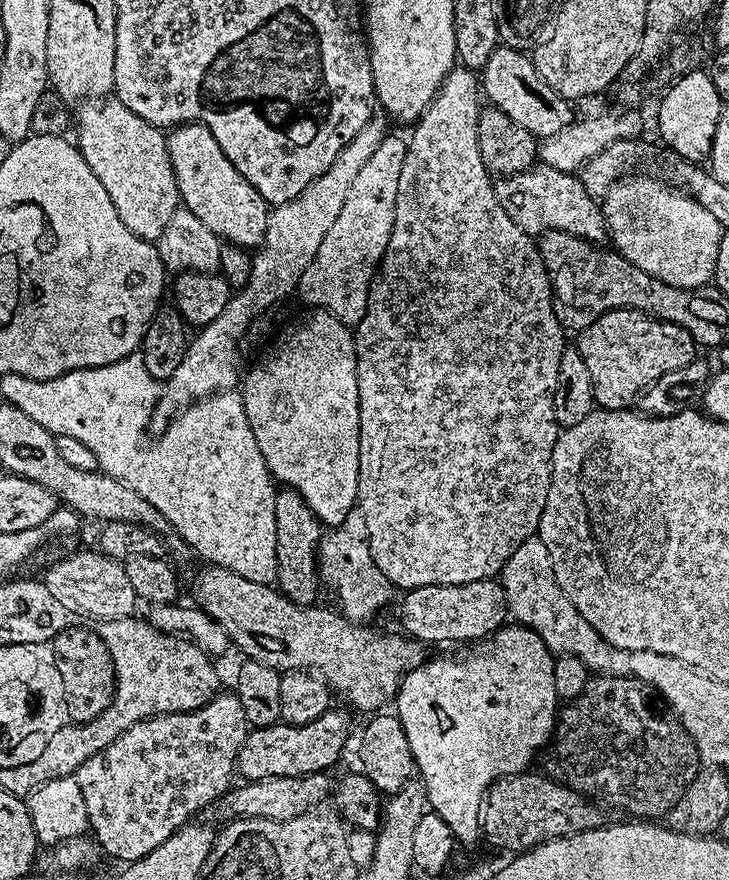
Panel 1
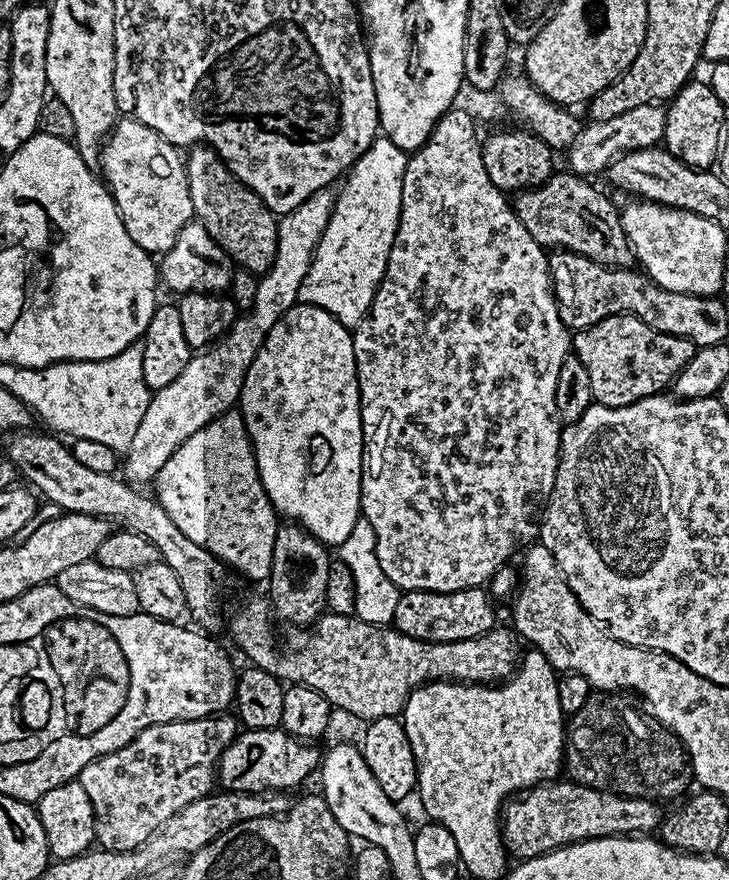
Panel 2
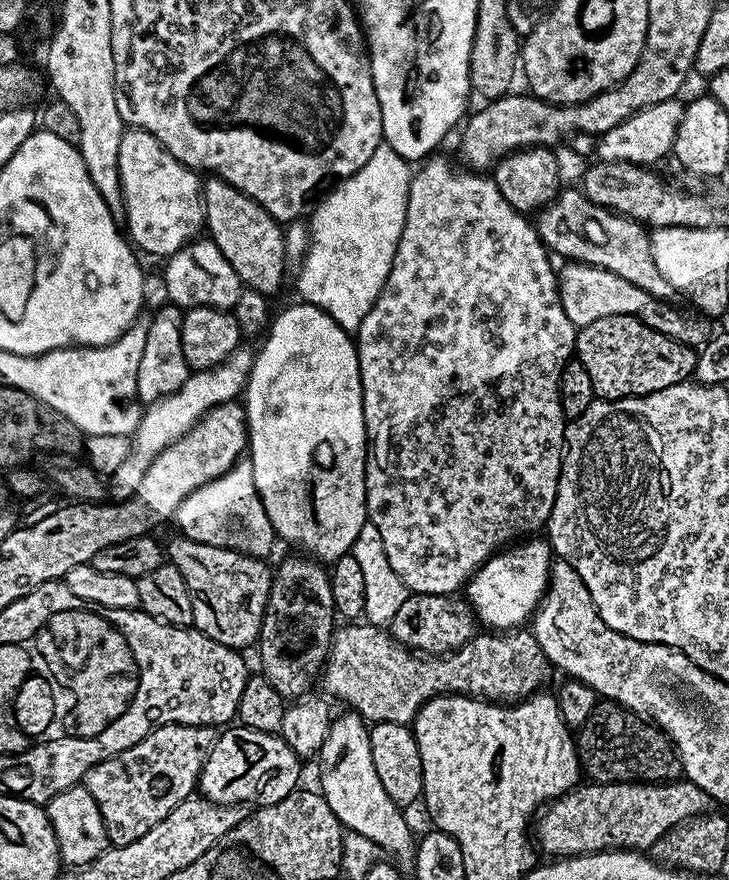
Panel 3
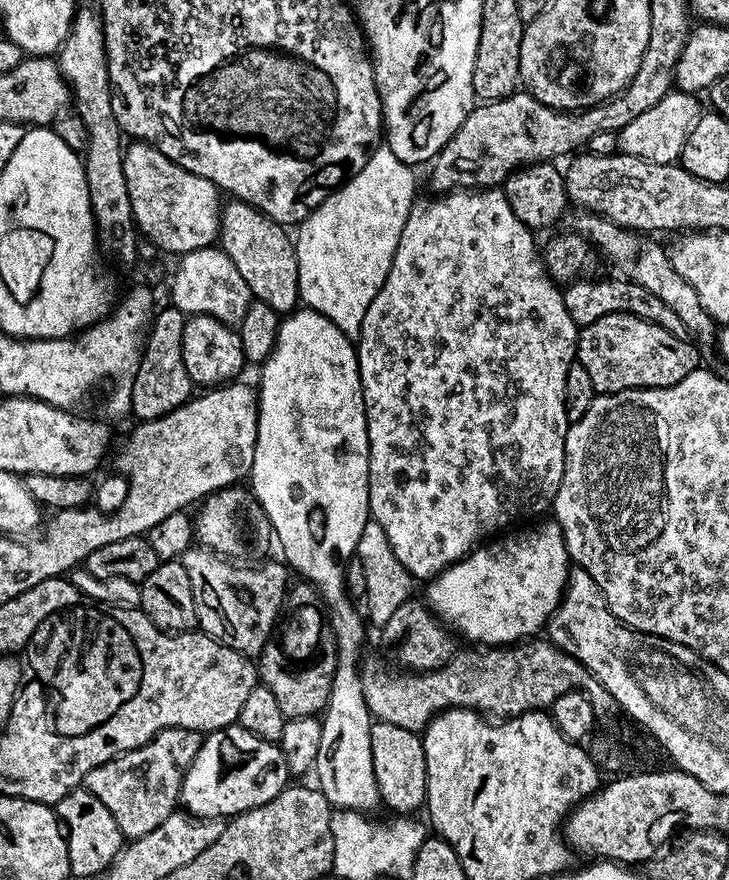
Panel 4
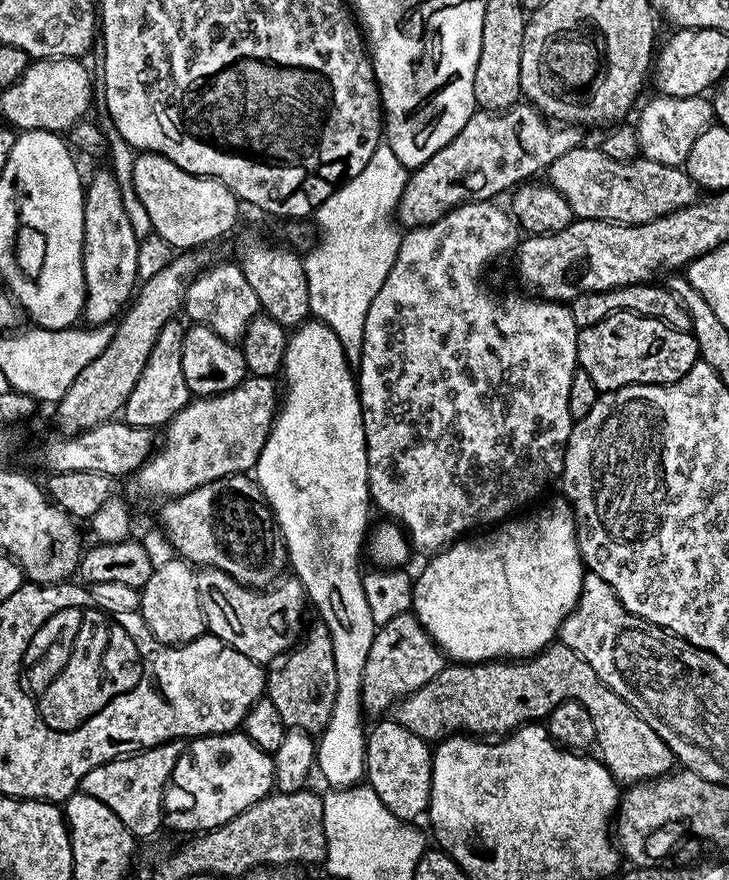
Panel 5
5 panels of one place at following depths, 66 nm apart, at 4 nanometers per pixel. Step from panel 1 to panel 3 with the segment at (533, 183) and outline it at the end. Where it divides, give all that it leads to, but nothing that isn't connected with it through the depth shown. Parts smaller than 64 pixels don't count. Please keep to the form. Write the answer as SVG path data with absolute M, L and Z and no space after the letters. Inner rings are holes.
M579 187L561 190L545 208L540 209L534 227L549 253L556 255L557 252L568 262L593 264L610 270L618 274L618 278L634 282L634 286L646 290L646 294L654 294L659 300L672 302L677 299L676 288L662 278L662 270L658 270L654 262L652 242L645 225L620 212L598 206Z

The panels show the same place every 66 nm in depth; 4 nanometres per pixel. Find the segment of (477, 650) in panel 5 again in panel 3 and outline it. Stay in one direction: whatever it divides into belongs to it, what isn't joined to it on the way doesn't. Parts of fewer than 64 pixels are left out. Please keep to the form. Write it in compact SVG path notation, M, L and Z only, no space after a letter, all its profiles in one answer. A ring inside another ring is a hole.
M528 538L515 546L508 546L503 550L497 551L495 556L490 557L468 579L466 585L466 593L468 592L466 600L477 621L492 630L516 630L521 626L527 625L531 621L536 609L539 608L540 601L544 599L545 592L548 591L548 576L552 573L553 563L554 553L552 545L544 538Z

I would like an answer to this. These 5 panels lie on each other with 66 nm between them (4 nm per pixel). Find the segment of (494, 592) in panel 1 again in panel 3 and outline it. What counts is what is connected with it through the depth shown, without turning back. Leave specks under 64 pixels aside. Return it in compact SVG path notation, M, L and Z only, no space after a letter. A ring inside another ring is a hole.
M414 592L398 609L390 625L394 639L409 649L433 658L457 652L466 642L470 642L478 632L478 621L469 605L455 595L439 596Z

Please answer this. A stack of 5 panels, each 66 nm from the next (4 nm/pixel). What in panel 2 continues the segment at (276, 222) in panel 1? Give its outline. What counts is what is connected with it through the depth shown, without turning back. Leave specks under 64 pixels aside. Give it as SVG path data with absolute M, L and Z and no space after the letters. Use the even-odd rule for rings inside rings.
M331 187L318 190L302 202L294 210L283 213L279 217L276 233L278 234L278 246L274 254L274 262L268 267L268 271L263 273L257 282L257 294L254 297L253 306L243 314L237 315L236 320L228 328L228 331L216 341L215 344L197 351L188 360L186 370L170 382L170 386L162 386L152 392L150 402L146 406L146 414L142 414L142 422L138 422L138 430L134 430L134 438L130 446L122 456L123 479L133 486L144 486L144 483L155 481L156 476L166 466L166 462L176 453L178 446L190 438L198 430L202 430L211 420L216 420L223 416L225 412L237 407L242 386L246 382L246 370L250 370L250 362L254 362L256 352L262 345L266 334L270 334L272 327L285 316L300 298L300 287L310 270L312 255L316 253L318 242L330 222L332 208L336 205L337 193Z

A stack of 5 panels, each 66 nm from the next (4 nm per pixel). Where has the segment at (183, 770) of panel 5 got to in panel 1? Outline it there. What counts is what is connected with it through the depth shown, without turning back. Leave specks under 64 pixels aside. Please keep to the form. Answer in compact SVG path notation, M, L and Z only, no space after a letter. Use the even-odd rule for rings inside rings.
M329 710L323 712L323 714L316 719L314 722L307 724L306 726L298 726L297 728L293 726L293 724L285 724L283 722L277 722L275 724L271 724L268 728L252 728L248 733L248 737L246 738L246 742L242 746L242 750L240 751L240 758L238 761L238 772L245 781L249 780L261 780L262 778L274 778L275 776L309 776L312 772L324 772L328 770L328 767L331 766L332 763L335 762L336 759L339 758L340 755L344 752L344 743L348 740L348 720L343 716L340 712L335 712L335 710Z

